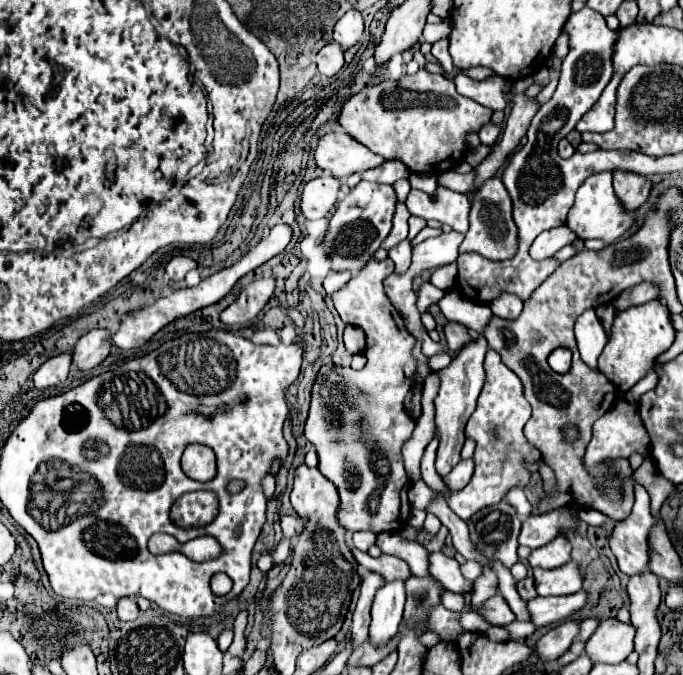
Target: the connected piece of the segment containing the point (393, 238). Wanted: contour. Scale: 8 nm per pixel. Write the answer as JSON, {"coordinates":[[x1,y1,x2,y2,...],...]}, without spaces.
{"coordinates":[[398,202,396,204,396,214,394,214,394,226,392,226,392,232,388,234,388,238,384,240,384,248,390,250,392,246,396,246,400,240,404,240,408,236,408,218,410,218,410,212,406,208,404,202]]}

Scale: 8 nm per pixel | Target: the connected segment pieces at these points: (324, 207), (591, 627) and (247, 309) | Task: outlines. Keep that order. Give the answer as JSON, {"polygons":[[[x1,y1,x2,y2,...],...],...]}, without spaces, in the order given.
{"polygons":[[[324,174,320,178,314,178,304,184,300,208,308,220,324,218,332,206,338,200,340,192,340,180,332,178,330,174]],[[588,618,588,620,582,620,580,622,580,632,578,632,578,640,582,640,582,642,586,642,590,636,592,636,592,632,596,630,596,626,598,626,598,620,592,620,592,618]],[[272,276,270,278,258,278,250,286,246,286,240,292,238,300,234,304,230,304,220,314,220,320,228,326,254,320,262,312,262,308,268,304,272,294,274,294,274,278]]]}

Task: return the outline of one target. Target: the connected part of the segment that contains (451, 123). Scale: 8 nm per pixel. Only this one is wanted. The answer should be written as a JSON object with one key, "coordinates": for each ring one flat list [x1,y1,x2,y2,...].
{"coordinates":[[418,70,418,74,406,76,400,82,386,80,376,86,366,86,362,92,346,100,338,124,352,138,386,160,402,160,416,174,442,174,460,162,468,150,466,136,478,132,484,122,490,122,490,116,490,108,460,96,454,82,440,74]]}

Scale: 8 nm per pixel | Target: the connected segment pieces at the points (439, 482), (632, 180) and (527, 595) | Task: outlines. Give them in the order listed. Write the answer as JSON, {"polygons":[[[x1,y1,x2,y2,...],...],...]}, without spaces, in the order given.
{"polygons":[[[434,438,428,448,426,448,426,454,422,458,422,480,432,486,432,490,444,490,444,498,450,498,450,490,448,486,444,484,444,480,436,474,434,470,434,460,436,460,436,448,438,448,438,438]],[[614,172,614,192,620,198,620,204,626,206,628,212,642,206,650,194,652,182,634,172]],[[528,576,528,578,520,580,520,582,518,582,518,592,520,592,520,596,522,596,524,600,532,600,532,598,536,598,538,594,536,594,536,590,534,590,534,578]]]}

